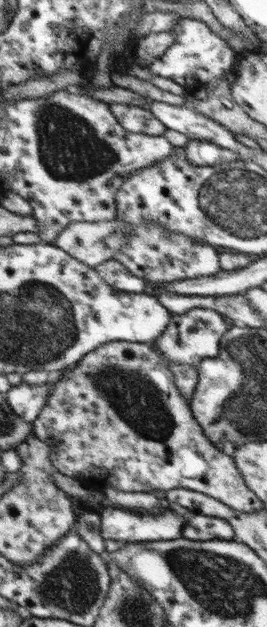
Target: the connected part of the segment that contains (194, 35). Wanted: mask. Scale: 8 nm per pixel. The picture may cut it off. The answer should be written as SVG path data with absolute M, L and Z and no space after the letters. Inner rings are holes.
M181 18L169 33L175 35L175 44L171 44L163 56L147 65L155 76L169 78L186 89L197 83L207 86L207 82L215 82L221 74L227 73L235 65L236 52L227 45L227 41L214 34L205 22L196 19Z

